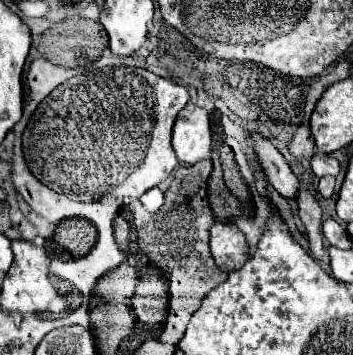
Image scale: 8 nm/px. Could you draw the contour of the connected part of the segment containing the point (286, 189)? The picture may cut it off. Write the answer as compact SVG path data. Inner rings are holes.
M252 131L252 137L254 137L254 151L256 151L256 157L258 161L262 163L262 167L266 169L266 175L268 175L268 181L274 185L274 189L290 199L290 197L296 197L298 193L298 177L294 175L290 163L282 157L282 153L268 141L264 139L260 133Z

